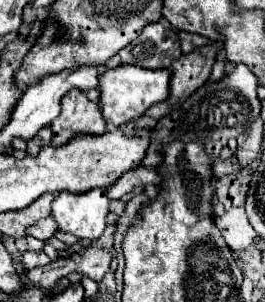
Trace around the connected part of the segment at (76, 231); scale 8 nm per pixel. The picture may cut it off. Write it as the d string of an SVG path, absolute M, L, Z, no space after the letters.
M104 188L82 194L60 192L52 202L52 216L62 232L70 232L80 240L96 240L106 228L108 196Z

